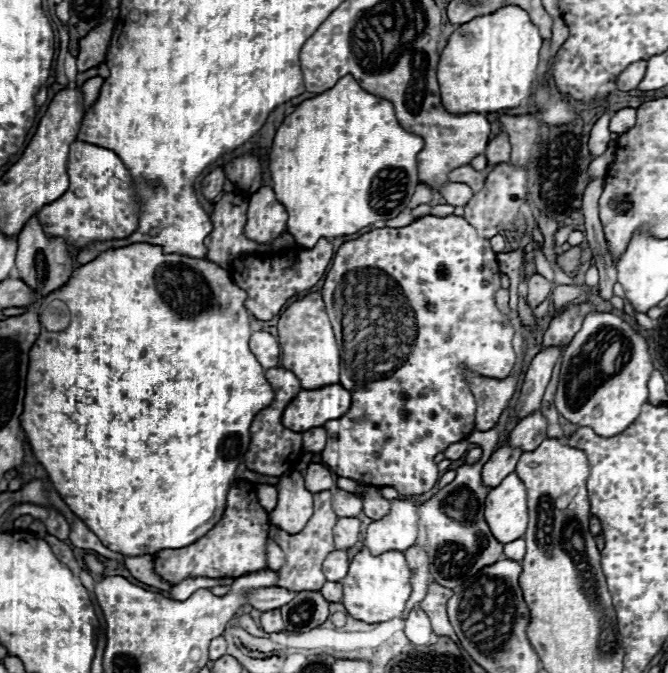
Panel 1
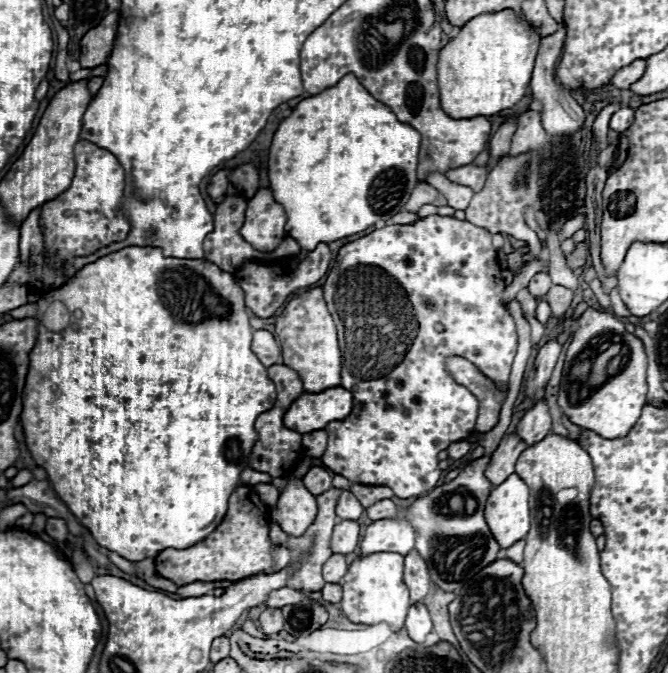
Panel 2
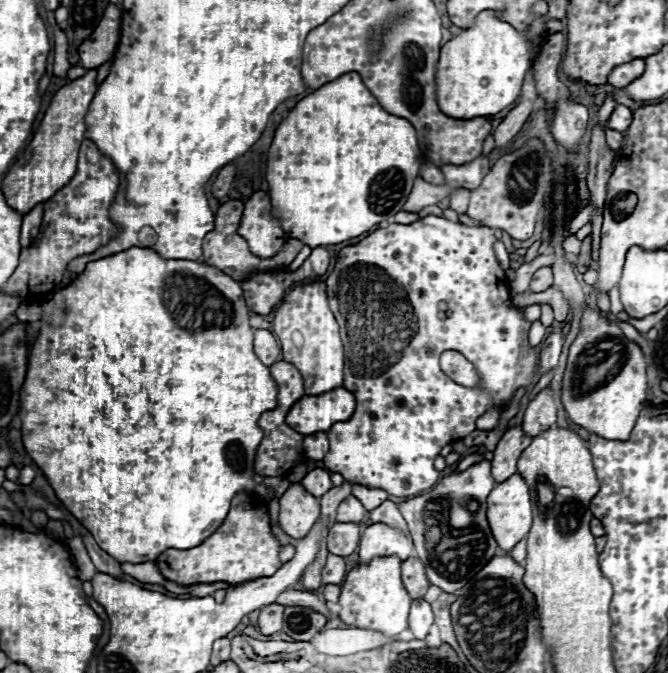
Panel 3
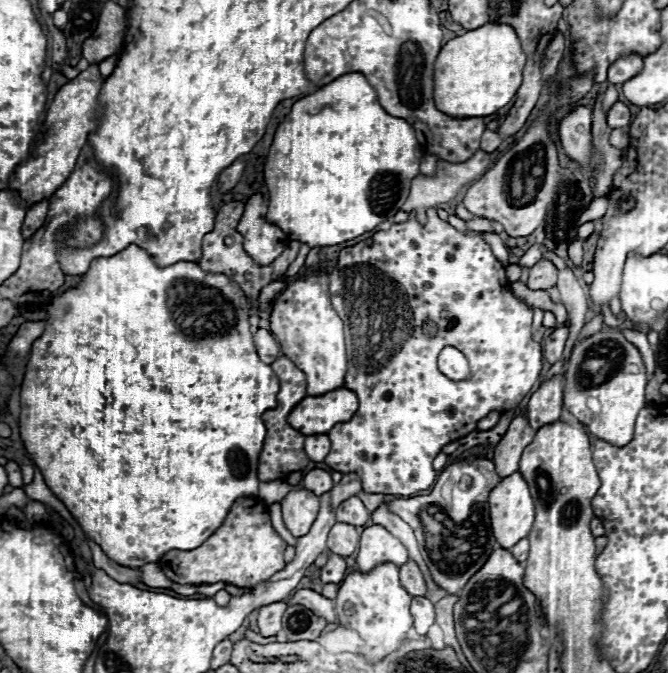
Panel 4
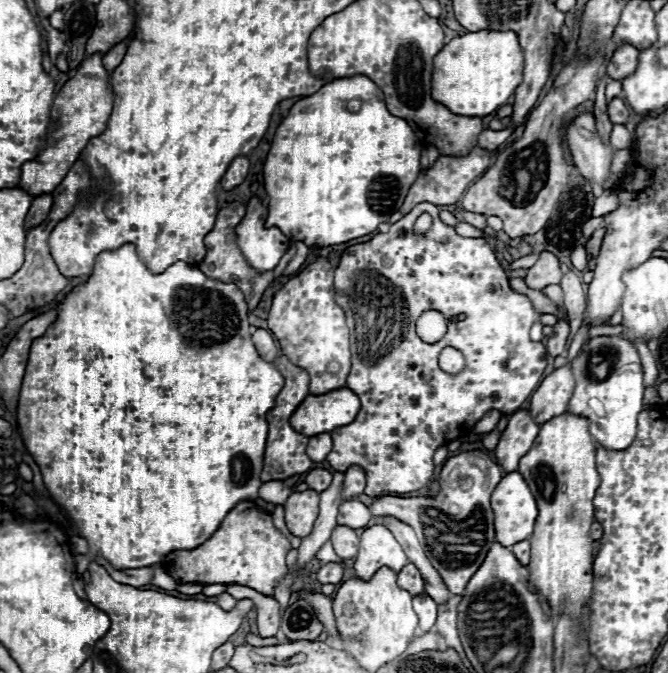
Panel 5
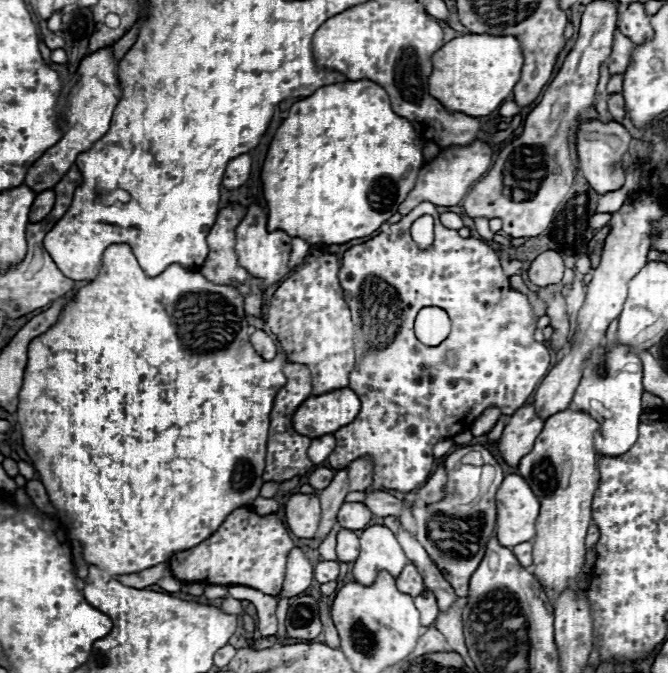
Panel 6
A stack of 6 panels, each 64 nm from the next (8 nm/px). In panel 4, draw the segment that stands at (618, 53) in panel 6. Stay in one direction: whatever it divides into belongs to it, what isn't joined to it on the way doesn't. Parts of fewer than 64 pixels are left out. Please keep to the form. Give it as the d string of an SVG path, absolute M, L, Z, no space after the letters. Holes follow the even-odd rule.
M630 54L626 58L620 58L618 62L614 62L614 66L610 66L608 82L610 84L624 84L626 80L634 78L642 68L644 68L644 62L642 62L642 56L638 56L638 54Z

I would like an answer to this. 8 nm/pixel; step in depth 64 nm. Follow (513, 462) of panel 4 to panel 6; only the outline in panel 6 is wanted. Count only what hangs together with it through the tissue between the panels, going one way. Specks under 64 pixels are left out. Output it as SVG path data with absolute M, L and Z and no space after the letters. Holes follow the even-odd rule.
M522 406L512 414L498 442L500 456L508 466L516 468L520 458L532 450L534 440L542 432L542 426L544 426L544 420L536 416L534 406Z

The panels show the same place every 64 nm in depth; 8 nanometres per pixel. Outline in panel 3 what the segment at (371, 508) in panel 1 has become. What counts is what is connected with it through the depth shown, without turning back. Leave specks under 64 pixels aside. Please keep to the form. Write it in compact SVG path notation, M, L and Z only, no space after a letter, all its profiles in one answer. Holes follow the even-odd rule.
M384 500L378 508L370 510L370 518L372 518L372 522L384 522L388 526L394 526L396 530L408 532L408 526L406 526L402 514L398 512L398 506L392 500Z

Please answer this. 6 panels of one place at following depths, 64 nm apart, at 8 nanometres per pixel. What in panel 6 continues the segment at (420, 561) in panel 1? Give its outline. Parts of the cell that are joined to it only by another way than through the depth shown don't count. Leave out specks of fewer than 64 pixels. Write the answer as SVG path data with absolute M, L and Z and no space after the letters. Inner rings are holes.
M406 564L402 574L396 578L396 584L398 584L398 590L404 592L404 594L410 594L410 596L418 596L424 592L424 582L422 582L422 576L418 574L416 566L414 564Z

